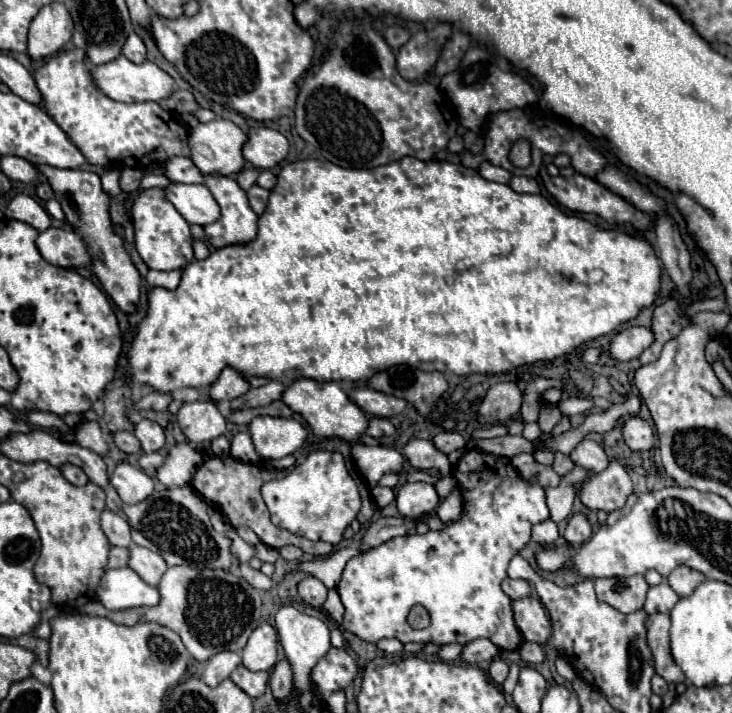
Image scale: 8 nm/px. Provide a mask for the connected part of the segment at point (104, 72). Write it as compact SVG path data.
M124 55L116 57L114 61L110 63L104 63L104 65L96 65L94 67L94 81L98 85L98 89L108 95L110 99L114 101L124 101L124 103L142 103L142 101L162 101L162 99L168 99L174 89L176 89L176 83L174 79L162 71L158 65L154 65L152 61L144 61L140 65L128 61Z

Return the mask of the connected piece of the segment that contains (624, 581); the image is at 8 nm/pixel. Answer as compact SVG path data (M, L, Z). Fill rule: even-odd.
M642 575L632 577L614 577L614 579L596 579L596 595L602 603L618 609L620 613L632 613L642 609L648 583Z

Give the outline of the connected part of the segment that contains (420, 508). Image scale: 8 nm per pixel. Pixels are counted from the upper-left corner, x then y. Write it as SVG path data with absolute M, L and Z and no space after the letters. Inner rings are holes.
M404 483L396 495L398 513L406 519L414 519L436 509L440 497L436 489L428 483Z

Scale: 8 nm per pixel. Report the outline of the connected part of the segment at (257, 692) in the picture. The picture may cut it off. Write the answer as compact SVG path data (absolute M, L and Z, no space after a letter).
M238 665L238 667L232 671L230 679L232 679L244 693L248 693L250 697L260 697L260 695L264 695L264 691L266 691L268 673L266 673L266 671L256 671L256 673L254 673L254 671L246 669L244 665Z

